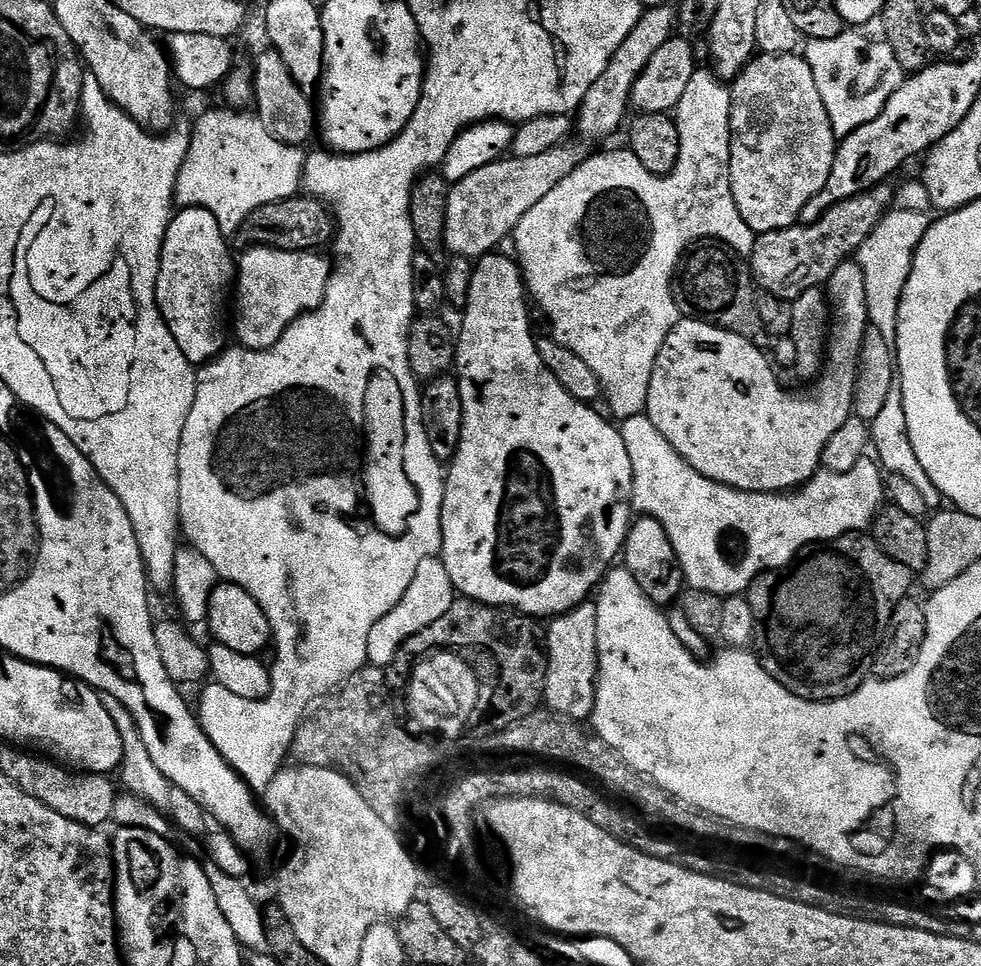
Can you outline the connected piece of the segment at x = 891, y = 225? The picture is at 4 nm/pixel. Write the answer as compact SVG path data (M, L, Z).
M914 210L889 211L874 226L874 234L862 242L858 253L858 262L862 266L862 274L866 274L866 298L869 305L892 304L899 305L904 296L904 287L912 273L914 254L922 242L930 223L928 212Z

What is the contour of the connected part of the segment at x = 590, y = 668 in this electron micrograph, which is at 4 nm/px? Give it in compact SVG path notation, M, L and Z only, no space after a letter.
M585 602L569 612L555 617L546 628L546 655L548 669L544 683L547 711L573 722L584 722L591 717L596 701L596 675L598 666L598 614L595 603Z

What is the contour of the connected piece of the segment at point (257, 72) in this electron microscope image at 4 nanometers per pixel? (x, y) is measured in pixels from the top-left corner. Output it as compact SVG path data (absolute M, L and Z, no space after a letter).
M275 50L260 52L256 56L256 68L251 69L252 74L252 94L254 97L254 112L260 117L262 126L278 138L278 142L283 144L295 144L297 146L307 145L307 140L311 138L312 132L318 128L318 112L310 101L309 93L303 92L294 82L294 77L290 75L290 69L286 62L282 62L282 54Z

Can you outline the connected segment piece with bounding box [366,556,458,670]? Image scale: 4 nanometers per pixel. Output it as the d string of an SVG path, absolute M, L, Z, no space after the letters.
M435 556L426 558L426 562L419 564L414 582L410 582L406 594L402 594L398 606L394 606L390 614L378 618L378 622L371 627L370 636L366 638L368 664L374 668L391 669L396 655L401 655L405 642L426 630L426 626L434 626L434 622L438 622L438 618L442 618L442 614L446 614L446 610L450 610L457 599L456 587L450 582L450 574L446 574L444 561Z

